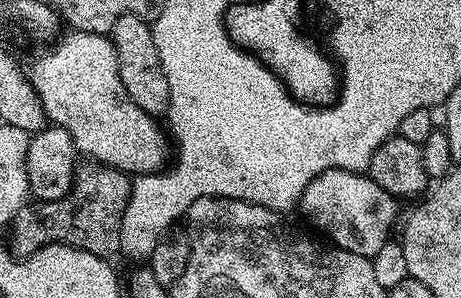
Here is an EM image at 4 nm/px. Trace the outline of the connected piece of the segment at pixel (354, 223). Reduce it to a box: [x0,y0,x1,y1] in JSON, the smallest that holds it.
[300,169,399,258]

